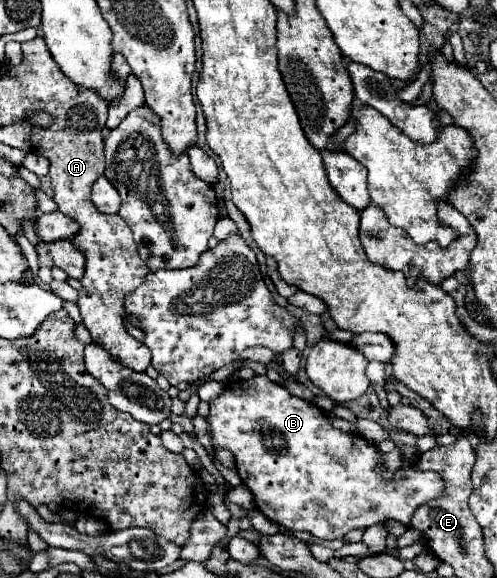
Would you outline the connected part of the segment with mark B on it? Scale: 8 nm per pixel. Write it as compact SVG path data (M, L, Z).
M257 376L251 382L229 382L221 396L209 402L209 438L213 450L225 448L235 456L235 468L243 484L251 490L257 508L277 524L283 524L291 530L305 530L317 538L339 538L353 528L367 528L385 518L393 518L405 526L411 522L413 510L437 498L443 492L443 482L433 472L417 472L413 468L397 470L395 474L377 474L373 468L381 462L381 450L371 446L365 438L357 434L345 434L333 428L327 416L313 406L311 402L293 396L287 388Z

